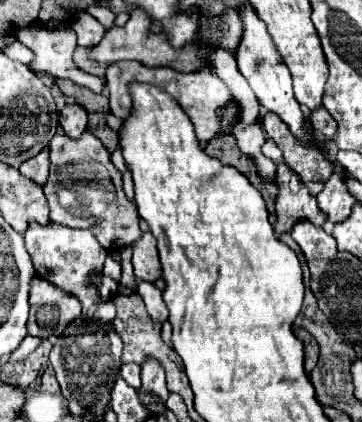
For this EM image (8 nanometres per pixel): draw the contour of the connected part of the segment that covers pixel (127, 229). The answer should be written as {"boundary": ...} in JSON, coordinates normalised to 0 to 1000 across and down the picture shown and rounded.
{"boundary":[[[160,301],[133,348],[138,415],[122,438],[122,462],[138,486],[144,528],[249,543],[293,595],[337,590],[387,566],[392,547],[376,481],[348,467],[337,415],[315,396],[304,363],[282,334],[249,310],[232,310],[221,329],[193,329],[171,301]]]}

